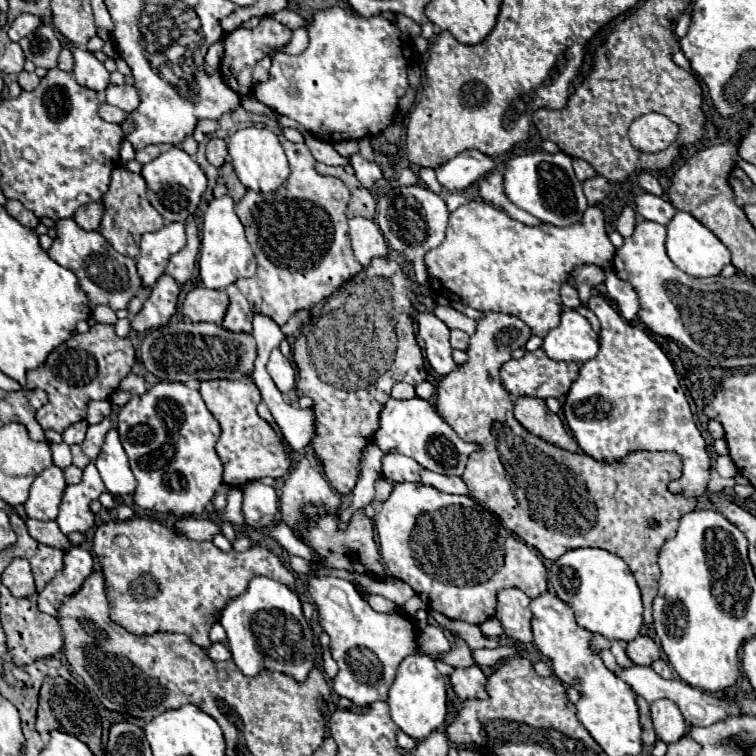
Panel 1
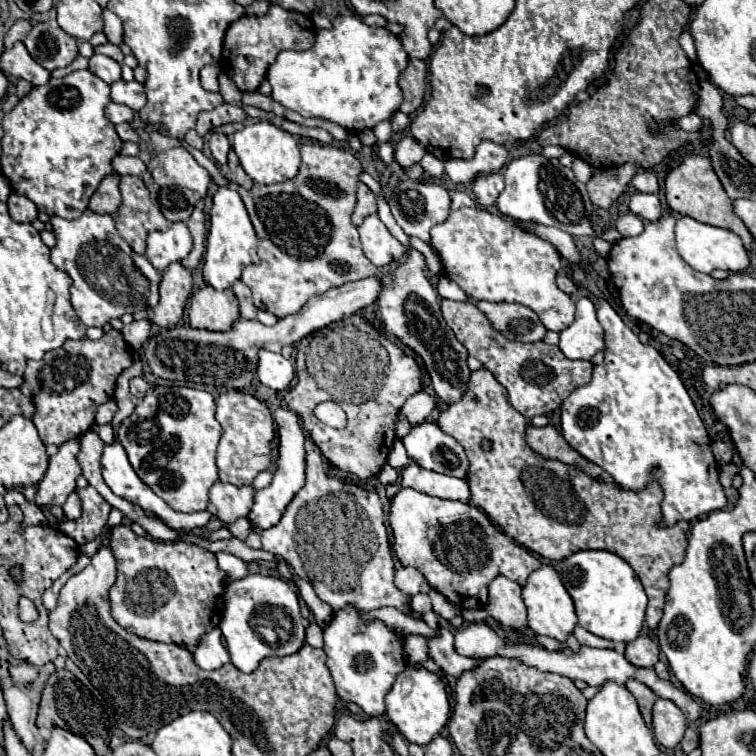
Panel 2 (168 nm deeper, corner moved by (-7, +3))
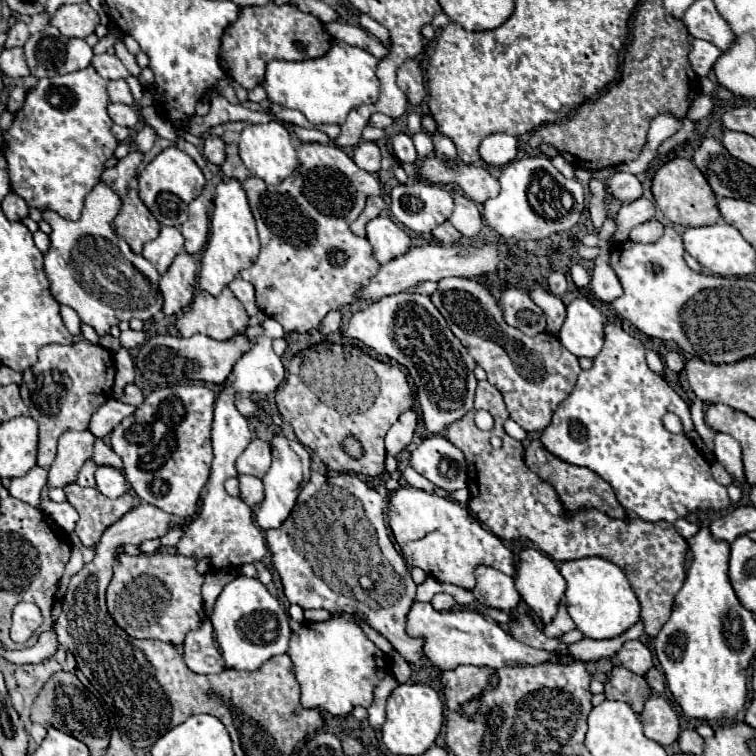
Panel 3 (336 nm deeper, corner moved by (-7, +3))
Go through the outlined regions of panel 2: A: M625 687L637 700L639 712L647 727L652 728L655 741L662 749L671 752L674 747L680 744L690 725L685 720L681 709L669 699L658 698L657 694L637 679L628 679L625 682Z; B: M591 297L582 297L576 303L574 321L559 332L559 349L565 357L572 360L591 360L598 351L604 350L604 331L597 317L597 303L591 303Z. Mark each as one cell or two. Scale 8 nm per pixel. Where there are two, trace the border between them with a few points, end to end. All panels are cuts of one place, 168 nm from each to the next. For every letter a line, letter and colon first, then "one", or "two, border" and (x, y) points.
A: two, border (658, 698), (651, 707), (652, 727)
B: one

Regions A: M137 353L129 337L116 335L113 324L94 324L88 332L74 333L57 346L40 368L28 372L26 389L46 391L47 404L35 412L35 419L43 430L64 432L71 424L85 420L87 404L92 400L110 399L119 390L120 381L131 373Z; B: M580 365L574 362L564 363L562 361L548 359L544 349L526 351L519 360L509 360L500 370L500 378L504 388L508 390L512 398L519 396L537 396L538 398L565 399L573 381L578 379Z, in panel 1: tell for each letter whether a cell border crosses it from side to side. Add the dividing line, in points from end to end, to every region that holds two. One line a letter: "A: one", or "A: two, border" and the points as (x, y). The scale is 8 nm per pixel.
A: one
B: one

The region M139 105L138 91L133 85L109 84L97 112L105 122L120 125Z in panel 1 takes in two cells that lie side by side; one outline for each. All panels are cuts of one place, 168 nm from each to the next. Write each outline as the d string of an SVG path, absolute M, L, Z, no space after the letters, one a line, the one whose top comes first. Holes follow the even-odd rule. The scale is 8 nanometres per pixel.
M109 84L106 87L103 99L111 106L121 108L128 115L140 105L138 91L136 91L133 85L128 86L128 84L122 84L121 86Z
M102 99L101 104L99 104L97 112L102 120L113 124L120 125L125 119L129 118L129 115L124 113L121 108L111 106L108 102L104 101L104 99Z

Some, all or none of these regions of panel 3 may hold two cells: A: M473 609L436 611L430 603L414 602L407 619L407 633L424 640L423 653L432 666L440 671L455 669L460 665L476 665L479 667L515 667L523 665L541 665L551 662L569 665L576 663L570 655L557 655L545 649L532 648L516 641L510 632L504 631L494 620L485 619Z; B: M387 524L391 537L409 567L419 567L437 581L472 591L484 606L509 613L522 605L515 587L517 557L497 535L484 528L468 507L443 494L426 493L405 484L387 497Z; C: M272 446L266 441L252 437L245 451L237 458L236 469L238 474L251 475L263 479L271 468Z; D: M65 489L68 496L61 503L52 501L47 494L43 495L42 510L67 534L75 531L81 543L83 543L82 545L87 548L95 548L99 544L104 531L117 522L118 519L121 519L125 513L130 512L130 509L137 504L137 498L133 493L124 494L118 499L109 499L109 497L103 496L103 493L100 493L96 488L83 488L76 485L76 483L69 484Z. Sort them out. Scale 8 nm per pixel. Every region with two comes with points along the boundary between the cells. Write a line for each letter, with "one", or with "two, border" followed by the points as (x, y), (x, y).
A: one
B: two, border (513, 578), (492, 566), (481, 564), (474, 571), (475, 583), (472, 588), (473, 591)
C: one
D: two, border (65, 500), (78, 513), (74, 530)

